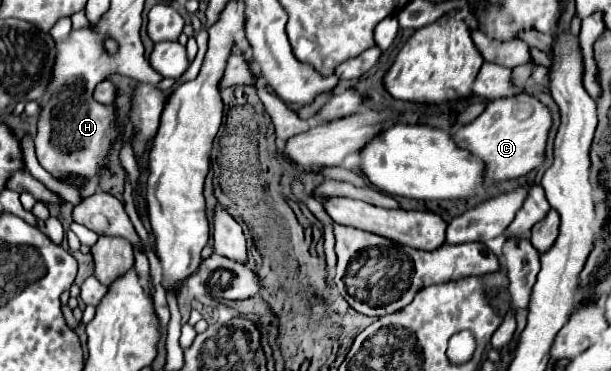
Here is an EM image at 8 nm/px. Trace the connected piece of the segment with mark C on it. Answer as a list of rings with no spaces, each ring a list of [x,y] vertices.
[[[519,93],[513,97],[489,101],[485,111],[475,121],[459,127],[457,131],[451,133],[451,137],[459,149],[469,151],[483,161],[485,165],[483,175],[487,181],[505,181],[523,177],[529,171],[541,167],[549,127],[551,127],[549,109],[539,99],[527,93]]]

